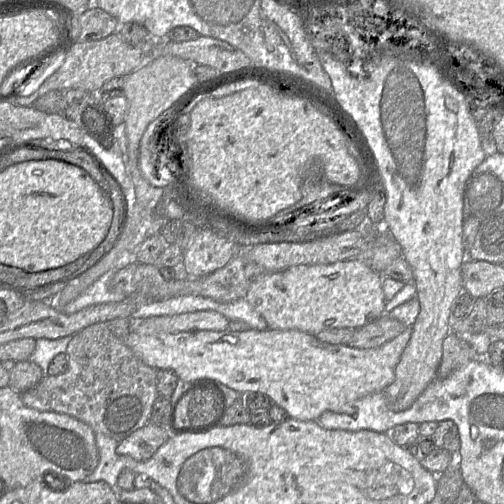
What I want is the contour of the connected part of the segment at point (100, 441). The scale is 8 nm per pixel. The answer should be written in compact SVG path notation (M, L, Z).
M95 433L96 445L99 451L99 462L95 470L85 481L104 481L112 488L117 488L119 475L124 469L133 469L138 461L127 455L116 452L119 444L115 439L102 433Z

